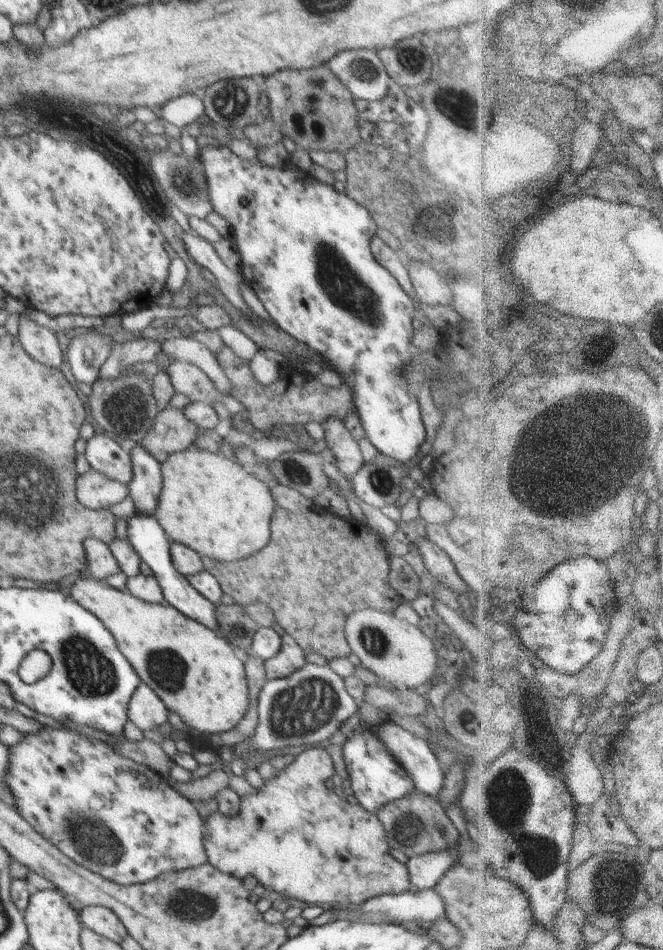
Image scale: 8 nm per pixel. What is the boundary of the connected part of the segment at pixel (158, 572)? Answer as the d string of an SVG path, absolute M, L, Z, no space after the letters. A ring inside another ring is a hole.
M134 513L132 518L128 518L127 540L134 546L134 550L136 550L136 554L139 554L141 560L144 560L150 570L153 570L154 578L158 580L166 602L176 610L183 612L188 618L196 620L196 622L203 624L219 635L221 627L217 620L216 605L204 598L199 592L196 592L196 589L190 586L190 582L186 580L186 577L174 568L169 551L169 537L158 524L156 517L150 518L146 514Z

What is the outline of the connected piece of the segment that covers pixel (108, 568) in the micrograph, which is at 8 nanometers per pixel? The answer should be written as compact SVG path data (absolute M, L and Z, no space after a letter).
M88 537L84 540L86 550L86 568L80 572L80 576L92 576L96 580L105 581L111 574L120 572L120 566L108 544L95 537Z

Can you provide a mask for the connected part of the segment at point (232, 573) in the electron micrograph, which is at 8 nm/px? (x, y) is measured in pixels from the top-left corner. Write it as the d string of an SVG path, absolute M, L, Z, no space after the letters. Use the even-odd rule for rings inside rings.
M276 507L276 510L272 512L272 540L268 540L268 548L262 548L260 552L256 552L256 556L248 556L248 560L232 560L230 563L224 563L224 560L208 559L204 556L202 558L204 569L216 577L223 592L227 593L228 596L232 596L232 600L235 600L236 607L252 604L253 602L268 604L268 608L272 608L272 612L274 612L276 622L284 628L288 635L296 640L305 653L318 652L328 661L334 657L348 657L351 648L345 640L345 624L348 616L352 612L356 612L356 608L360 608L360 574L378 574L378 576L388 574L389 566L388 554L384 550L384 542L381 538L372 529L366 529L358 522L346 518L350 522L348 524L344 518L338 518L338 516L334 516L332 512L326 512L326 510L324 512L312 512L312 510L310 512L288 512L284 508ZM266 588L284 588L284 592L280 594L280 598L274 598L274 594L270 594Z

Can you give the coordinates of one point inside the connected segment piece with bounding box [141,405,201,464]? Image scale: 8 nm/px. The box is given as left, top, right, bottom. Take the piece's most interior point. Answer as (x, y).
(171, 432)

